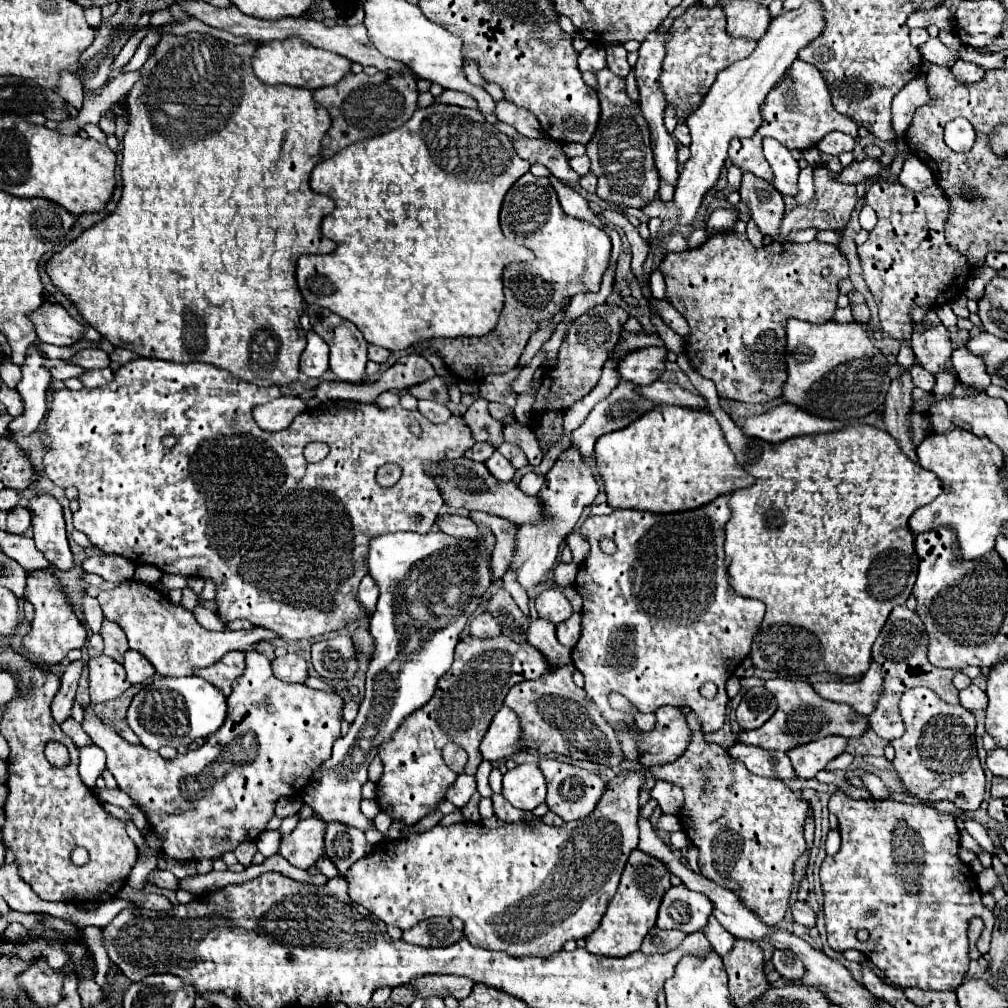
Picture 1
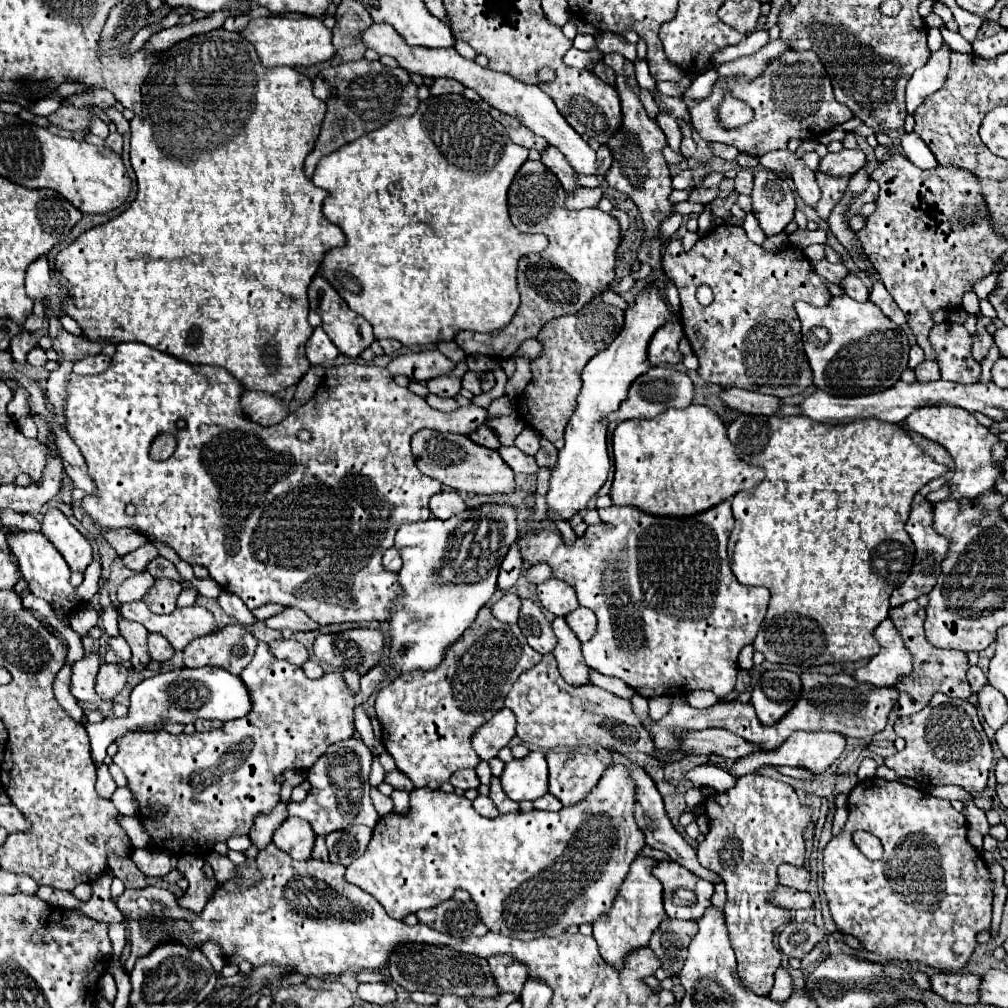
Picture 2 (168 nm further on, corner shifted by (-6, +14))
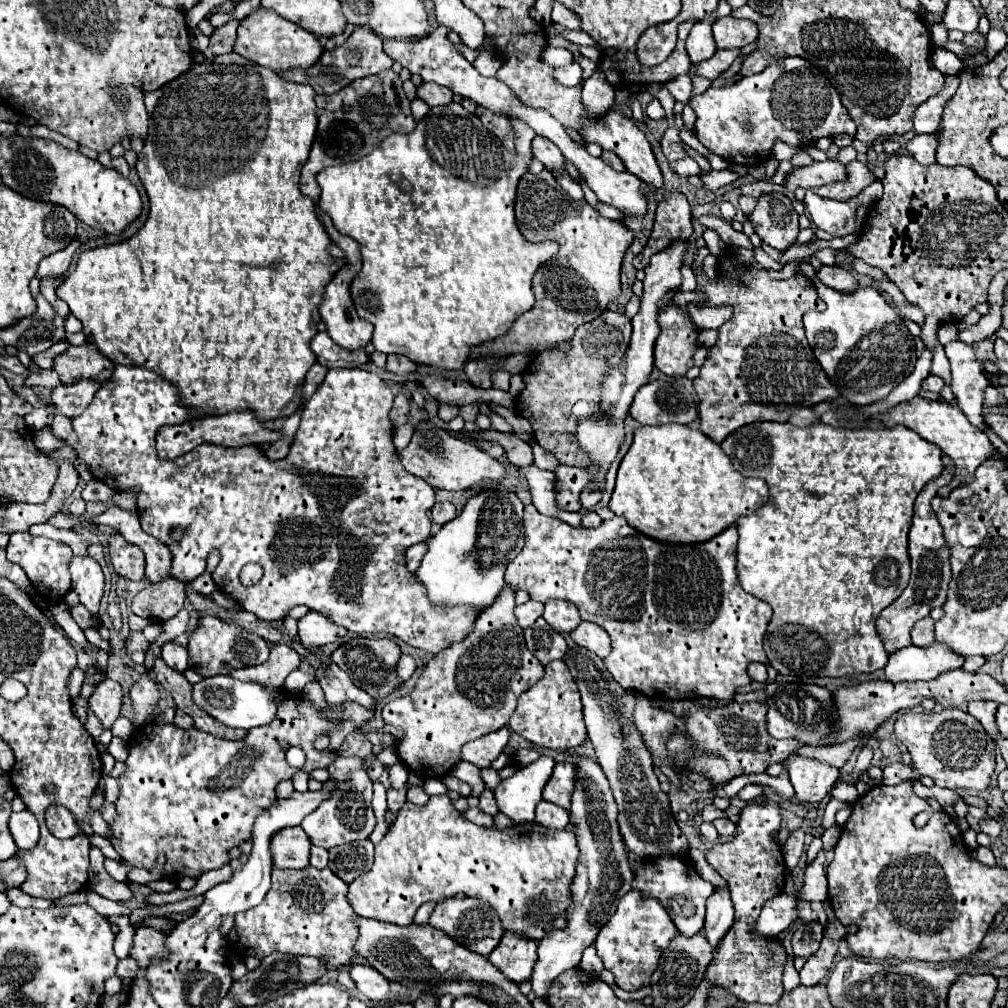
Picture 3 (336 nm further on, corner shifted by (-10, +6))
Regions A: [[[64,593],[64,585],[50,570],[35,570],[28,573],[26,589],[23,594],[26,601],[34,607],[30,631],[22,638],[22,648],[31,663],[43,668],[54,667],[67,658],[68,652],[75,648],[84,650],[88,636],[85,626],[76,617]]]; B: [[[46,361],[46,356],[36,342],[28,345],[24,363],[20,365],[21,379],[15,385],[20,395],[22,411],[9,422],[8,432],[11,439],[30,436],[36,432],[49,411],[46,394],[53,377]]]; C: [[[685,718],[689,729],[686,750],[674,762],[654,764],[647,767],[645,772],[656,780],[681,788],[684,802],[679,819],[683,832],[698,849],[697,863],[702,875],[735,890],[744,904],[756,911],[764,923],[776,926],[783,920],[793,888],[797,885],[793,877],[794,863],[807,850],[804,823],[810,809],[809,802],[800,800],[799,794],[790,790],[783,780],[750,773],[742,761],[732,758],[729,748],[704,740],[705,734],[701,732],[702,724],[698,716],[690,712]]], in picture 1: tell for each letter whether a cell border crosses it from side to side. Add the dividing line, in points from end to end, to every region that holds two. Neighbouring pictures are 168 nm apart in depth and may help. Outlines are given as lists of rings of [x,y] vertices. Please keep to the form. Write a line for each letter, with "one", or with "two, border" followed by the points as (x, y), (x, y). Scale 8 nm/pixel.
A: one
B: one
C: one

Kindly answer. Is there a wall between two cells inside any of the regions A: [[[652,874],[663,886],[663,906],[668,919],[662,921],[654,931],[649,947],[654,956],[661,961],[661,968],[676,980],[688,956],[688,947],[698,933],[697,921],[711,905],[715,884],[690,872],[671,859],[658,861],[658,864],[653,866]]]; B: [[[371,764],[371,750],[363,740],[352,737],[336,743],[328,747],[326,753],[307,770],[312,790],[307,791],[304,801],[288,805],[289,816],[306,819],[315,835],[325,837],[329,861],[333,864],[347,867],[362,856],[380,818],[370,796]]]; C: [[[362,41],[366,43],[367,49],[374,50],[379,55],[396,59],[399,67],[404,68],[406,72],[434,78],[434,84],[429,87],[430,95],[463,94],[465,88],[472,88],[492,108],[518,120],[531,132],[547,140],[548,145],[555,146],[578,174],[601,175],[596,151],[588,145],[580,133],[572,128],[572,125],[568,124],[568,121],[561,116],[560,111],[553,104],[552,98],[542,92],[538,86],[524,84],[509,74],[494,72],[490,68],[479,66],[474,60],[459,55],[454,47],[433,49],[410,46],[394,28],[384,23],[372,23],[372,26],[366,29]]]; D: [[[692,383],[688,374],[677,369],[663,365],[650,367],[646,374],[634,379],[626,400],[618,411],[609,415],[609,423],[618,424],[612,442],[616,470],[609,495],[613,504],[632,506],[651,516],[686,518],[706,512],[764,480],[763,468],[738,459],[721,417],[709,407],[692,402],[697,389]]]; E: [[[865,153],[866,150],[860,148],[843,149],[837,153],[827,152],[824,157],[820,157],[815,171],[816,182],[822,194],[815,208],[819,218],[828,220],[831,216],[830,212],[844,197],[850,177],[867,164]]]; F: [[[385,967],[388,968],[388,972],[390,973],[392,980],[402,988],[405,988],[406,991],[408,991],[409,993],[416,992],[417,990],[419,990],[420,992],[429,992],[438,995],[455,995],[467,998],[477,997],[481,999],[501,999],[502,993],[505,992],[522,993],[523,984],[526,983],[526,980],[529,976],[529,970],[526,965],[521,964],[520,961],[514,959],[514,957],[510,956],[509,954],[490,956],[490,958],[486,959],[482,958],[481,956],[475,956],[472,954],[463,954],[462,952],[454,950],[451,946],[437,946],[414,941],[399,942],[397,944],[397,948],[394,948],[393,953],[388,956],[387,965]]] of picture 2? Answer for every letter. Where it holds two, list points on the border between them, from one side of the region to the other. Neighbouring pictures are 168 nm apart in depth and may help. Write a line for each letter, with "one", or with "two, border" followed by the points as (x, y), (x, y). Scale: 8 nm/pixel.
A: two, border (668, 919), (676, 918), (696, 921)
B: two, border (372, 829), (364, 824), (356, 824), (332, 831), (324, 836)
C: two, border (434, 78), (448, 77), (458, 81), (465, 87)
D: two, border (693, 403), (683, 408), (670, 407), (654, 417), (630, 418), (617, 423)
E: two, border (817, 171), (823, 171), (832, 175), (850, 176)
F: two, border (487, 959), (491, 975), (503, 992)

